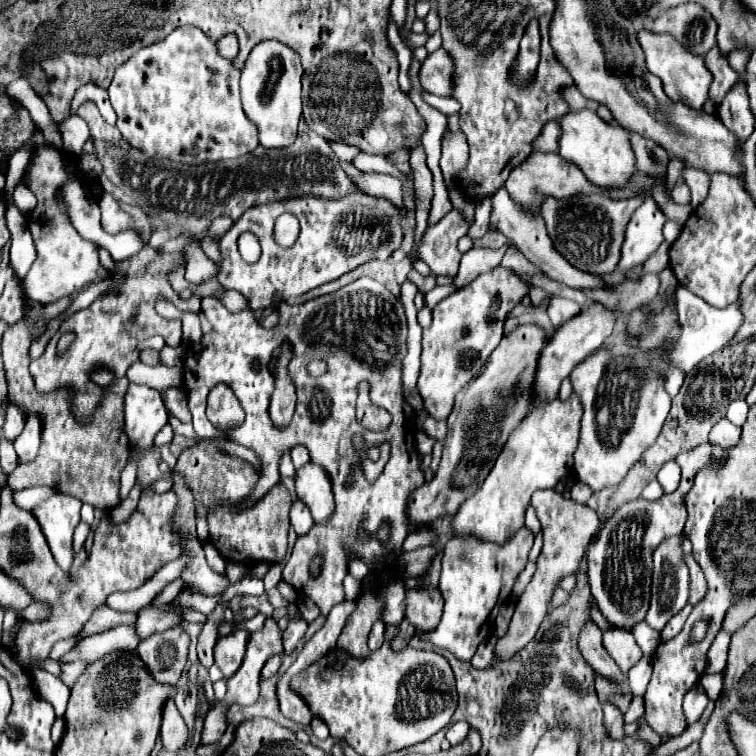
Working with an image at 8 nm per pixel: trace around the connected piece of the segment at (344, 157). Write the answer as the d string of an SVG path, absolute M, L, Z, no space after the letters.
M332 142L332 148L334 148L336 156L340 156L340 160L346 162L346 164L352 164L352 160L360 154L358 146L352 146L352 144L346 144L346 142Z

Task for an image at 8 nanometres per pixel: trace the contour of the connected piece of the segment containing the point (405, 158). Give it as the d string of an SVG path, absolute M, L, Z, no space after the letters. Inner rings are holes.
M400 148L398 152L390 152L390 156L386 156L390 164L394 164L402 174L410 176L412 168L410 168L410 150L408 148Z

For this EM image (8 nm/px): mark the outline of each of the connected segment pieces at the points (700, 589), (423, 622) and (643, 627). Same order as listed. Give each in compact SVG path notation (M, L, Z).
M684 554L684 560L686 560L686 566L690 568L690 604L694 606L698 604L698 600L706 596L706 578L692 554Z
M406 590L406 620L420 632L430 632L442 618L442 592L432 590Z
M645 620L638 624L634 624L630 632L640 646L643 656L652 658L657 647L661 643L660 633L652 629Z

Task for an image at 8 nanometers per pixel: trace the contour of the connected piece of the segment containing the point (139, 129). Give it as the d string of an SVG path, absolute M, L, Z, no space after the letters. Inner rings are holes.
M180 26L164 40L142 48L128 62L116 68L108 88L110 102L118 114L116 128L124 140L144 152L148 158L166 158L182 164L204 164L216 160L234 160L258 146L258 130L246 118L240 106L240 70L230 58L218 52L218 42L196 26Z

